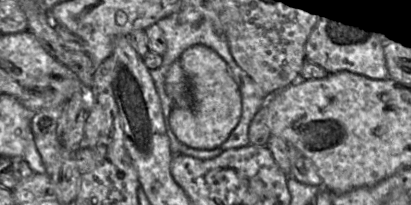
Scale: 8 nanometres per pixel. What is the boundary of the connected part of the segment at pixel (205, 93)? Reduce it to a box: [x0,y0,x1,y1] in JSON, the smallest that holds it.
[169,44,242,149]

